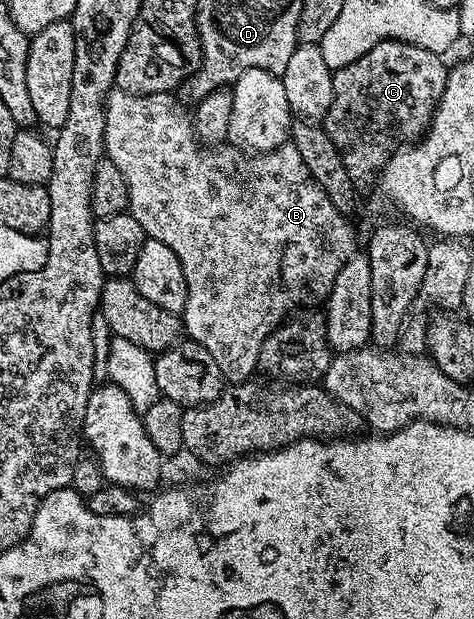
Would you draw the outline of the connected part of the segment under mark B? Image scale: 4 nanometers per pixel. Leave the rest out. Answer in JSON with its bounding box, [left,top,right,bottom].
[104,87,355,382]

